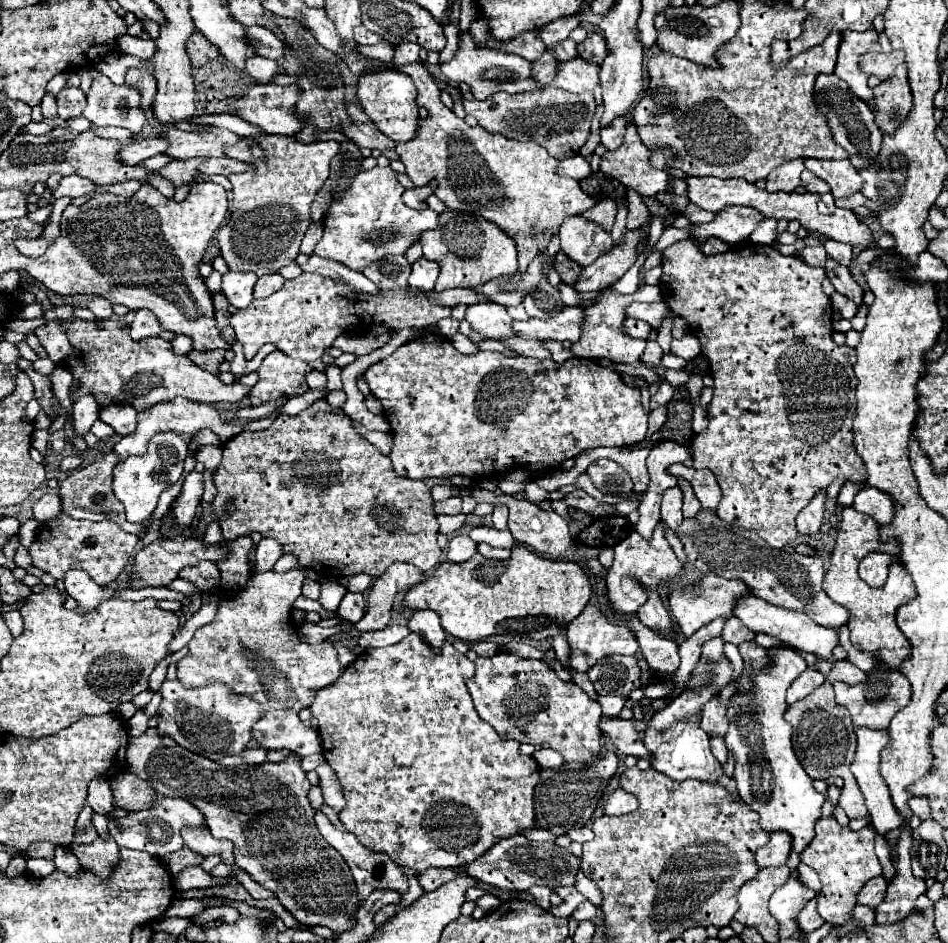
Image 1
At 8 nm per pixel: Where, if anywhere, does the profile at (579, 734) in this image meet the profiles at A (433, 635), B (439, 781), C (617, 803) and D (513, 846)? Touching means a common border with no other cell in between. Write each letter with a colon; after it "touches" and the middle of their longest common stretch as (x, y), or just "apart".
A: apart
B: touches (479, 715)
C: apart
D: apart

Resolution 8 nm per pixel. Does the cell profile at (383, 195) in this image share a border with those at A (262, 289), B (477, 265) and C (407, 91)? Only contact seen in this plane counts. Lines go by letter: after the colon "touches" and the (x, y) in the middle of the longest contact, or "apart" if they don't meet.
A: apart
B: touches (429, 229)
C: apart

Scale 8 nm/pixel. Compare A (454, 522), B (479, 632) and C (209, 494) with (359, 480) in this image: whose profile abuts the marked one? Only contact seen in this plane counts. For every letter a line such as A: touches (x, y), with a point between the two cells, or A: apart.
A: touches (437, 524)
B: touches (436, 566)
C: touches (215, 488)

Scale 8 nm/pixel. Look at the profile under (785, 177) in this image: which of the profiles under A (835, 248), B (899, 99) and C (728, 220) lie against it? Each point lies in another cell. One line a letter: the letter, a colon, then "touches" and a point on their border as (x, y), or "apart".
A: apart
B: apart
C: apart

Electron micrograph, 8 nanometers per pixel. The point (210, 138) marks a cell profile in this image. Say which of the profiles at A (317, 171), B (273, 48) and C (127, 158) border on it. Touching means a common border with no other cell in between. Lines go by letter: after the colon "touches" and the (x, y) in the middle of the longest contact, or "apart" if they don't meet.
A: touches (228, 144)
B: apart
C: touches (167, 142)

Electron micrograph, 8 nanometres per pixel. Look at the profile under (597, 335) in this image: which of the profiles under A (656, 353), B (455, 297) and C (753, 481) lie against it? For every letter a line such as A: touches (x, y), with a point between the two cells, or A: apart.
A: touches (642, 352)
B: apart
C: touches (661, 292)

